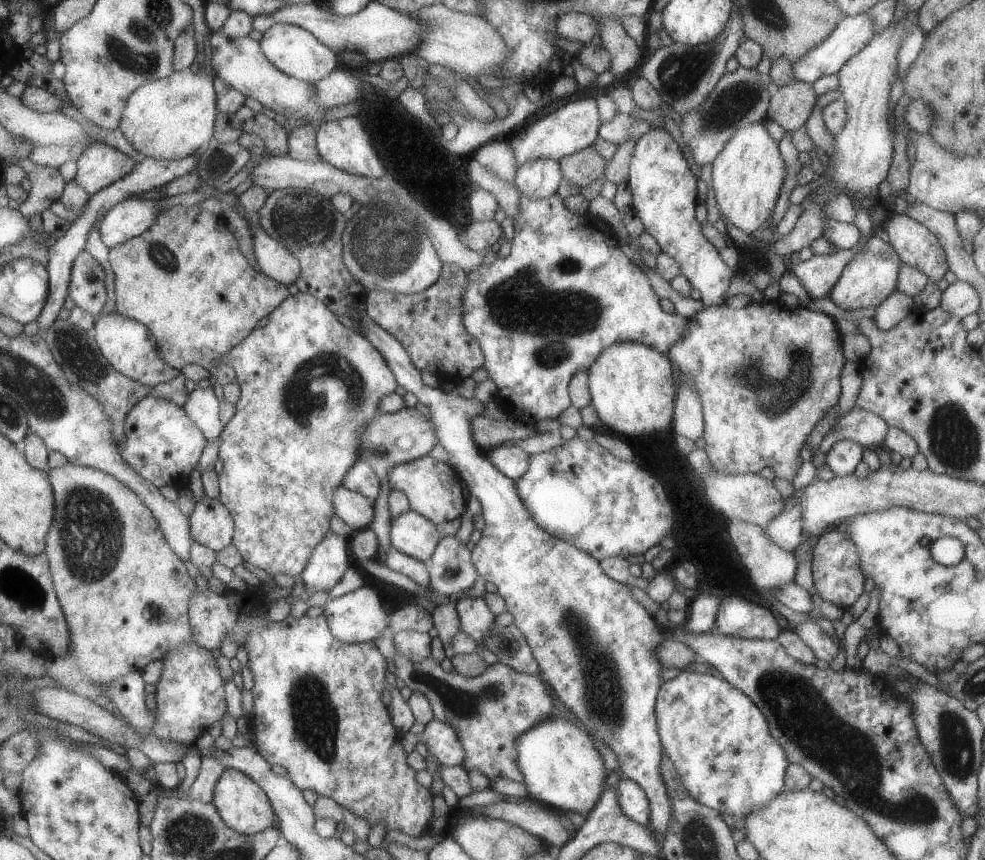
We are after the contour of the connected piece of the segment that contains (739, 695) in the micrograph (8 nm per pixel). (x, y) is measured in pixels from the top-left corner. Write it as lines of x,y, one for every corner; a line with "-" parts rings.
680,671
674,679
664,682
658,692
656,720
663,752
674,762
683,787
696,802
739,819
766,806
785,787
788,758
770,734
766,716
749,696
722,676

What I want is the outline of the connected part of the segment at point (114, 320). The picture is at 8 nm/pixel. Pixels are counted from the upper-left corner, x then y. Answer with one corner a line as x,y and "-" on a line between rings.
117,312
112,314
100,313
96,318
93,335
112,368
139,384
148,384
151,387
168,382
173,378
181,378
181,370
172,368
162,359
156,339
147,326

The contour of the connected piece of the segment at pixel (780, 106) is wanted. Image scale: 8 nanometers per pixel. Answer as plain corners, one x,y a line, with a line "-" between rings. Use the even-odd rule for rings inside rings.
794,80
772,95
767,120
774,120
784,130
792,133
806,124
818,98
810,83

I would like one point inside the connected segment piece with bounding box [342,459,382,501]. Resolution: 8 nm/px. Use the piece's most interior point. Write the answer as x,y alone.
361,478

